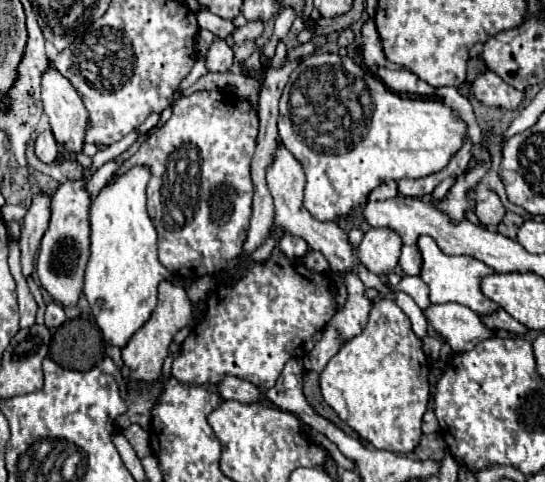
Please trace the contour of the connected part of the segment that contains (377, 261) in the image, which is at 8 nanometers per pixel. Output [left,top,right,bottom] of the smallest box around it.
[357,229,401,275]

